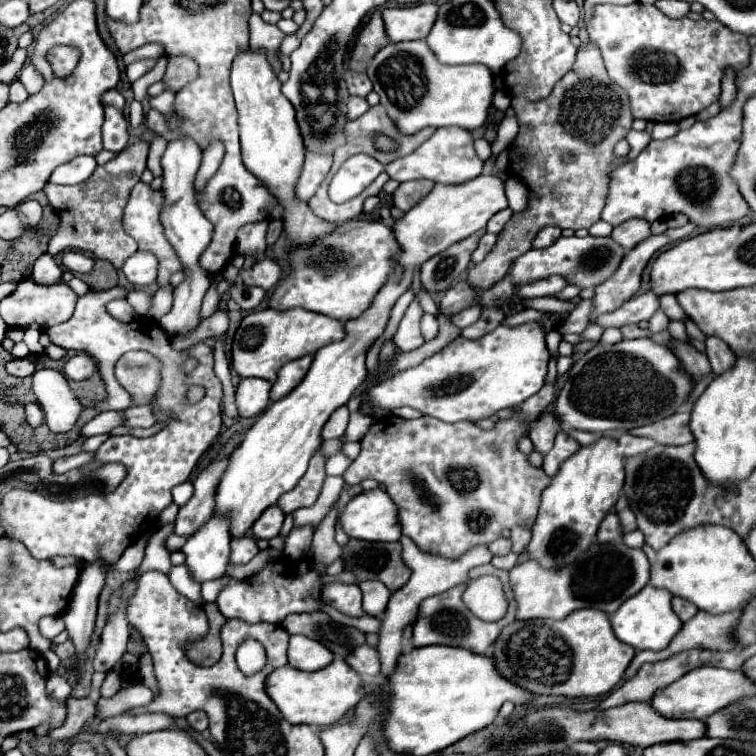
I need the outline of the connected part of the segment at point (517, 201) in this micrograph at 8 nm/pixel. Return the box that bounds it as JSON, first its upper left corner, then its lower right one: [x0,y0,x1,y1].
[505,177,529,211]

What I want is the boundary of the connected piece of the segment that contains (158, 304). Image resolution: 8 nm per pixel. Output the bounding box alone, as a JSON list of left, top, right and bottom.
[148,284,173,319]

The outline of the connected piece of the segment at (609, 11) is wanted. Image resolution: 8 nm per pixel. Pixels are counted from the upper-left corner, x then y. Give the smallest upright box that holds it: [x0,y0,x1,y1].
[587,3,751,123]

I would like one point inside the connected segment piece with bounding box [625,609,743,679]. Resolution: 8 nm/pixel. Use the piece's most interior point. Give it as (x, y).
(705, 630)

